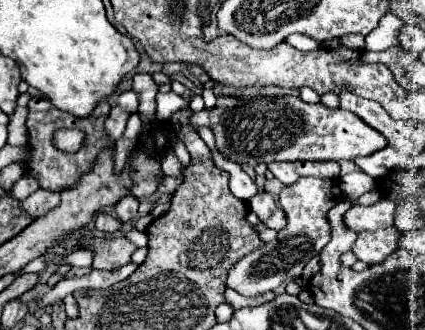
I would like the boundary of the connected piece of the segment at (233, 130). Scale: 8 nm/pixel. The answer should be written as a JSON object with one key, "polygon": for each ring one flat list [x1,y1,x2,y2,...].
{"polygon":[[217,96,217,104,213,108,203,108,201,112,193,112,189,118,189,126,199,130,201,126,211,128,215,134,215,148,237,164,257,166,261,162,291,162,291,160,353,160,357,156,373,154,387,146,387,140,367,126,357,114,351,114,343,108,327,108,321,102,309,104,299,96,257,96,257,98,241,98,241,96]]}

